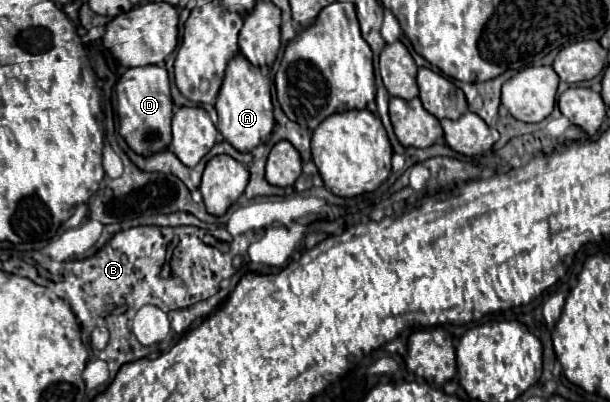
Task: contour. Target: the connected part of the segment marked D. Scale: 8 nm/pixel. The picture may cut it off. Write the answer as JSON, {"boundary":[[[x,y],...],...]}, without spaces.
{"boundary":[[[143,66],[143,68],[129,68],[115,86],[117,104],[119,104],[119,132],[129,144],[129,148],[137,154],[151,156],[153,152],[161,152],[171,144],[171,116],[173,116],[173,100],[169,92],[169,78],[167,70],[161,66]]]}

